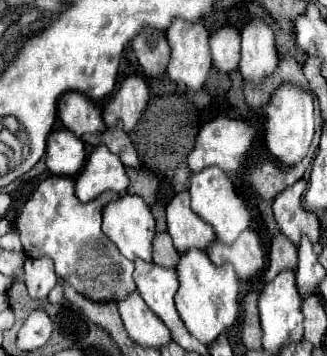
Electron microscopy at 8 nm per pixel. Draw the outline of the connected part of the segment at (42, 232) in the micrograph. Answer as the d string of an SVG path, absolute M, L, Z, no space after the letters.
M48 175L24 203L16 219L16 231L26 255L32 259L50 257L56 263L56 275L66 279L78 293L92 301L118 301L124 293L136 289L132 279L134 263L122 257L116 245L102 233L102 209L118 193L102 193L96 201L82 203L74 195L74 185L74 179Z

